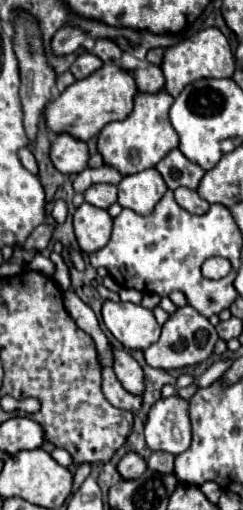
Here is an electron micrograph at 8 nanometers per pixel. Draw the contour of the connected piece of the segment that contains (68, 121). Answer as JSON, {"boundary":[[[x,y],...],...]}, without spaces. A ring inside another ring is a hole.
{"boundary":[[[106,64],[88,78],[70,84],[56,100],[50,100],[48,106],[44,106],[46,128],[54,134],[64,132],[76,140],[88,142],[92,136],[100,134],[108,122],[124,120],[132,112],[136,92],[136,82],[128,70],[122,70],[116,64]]]}

